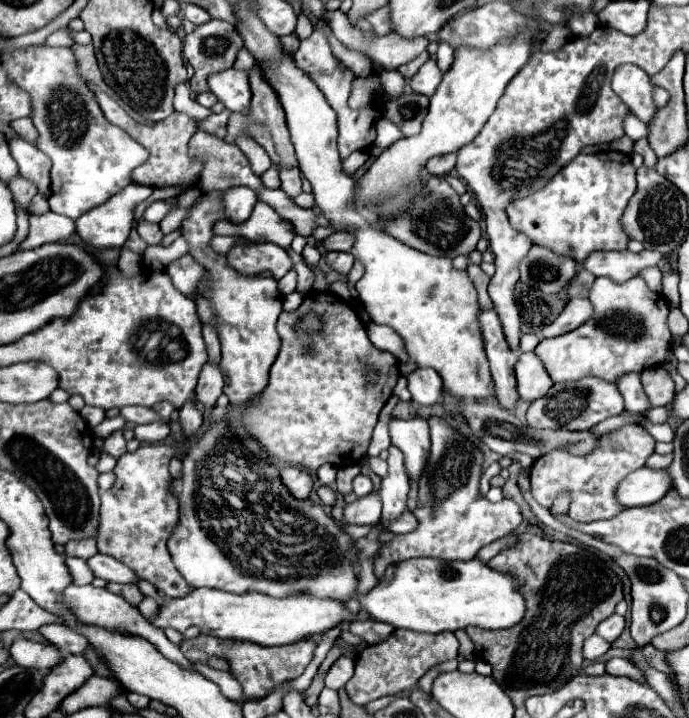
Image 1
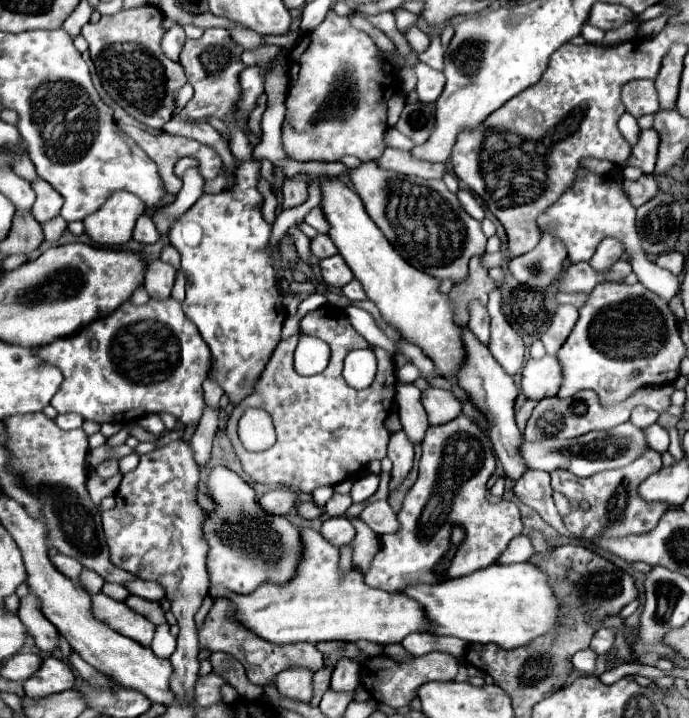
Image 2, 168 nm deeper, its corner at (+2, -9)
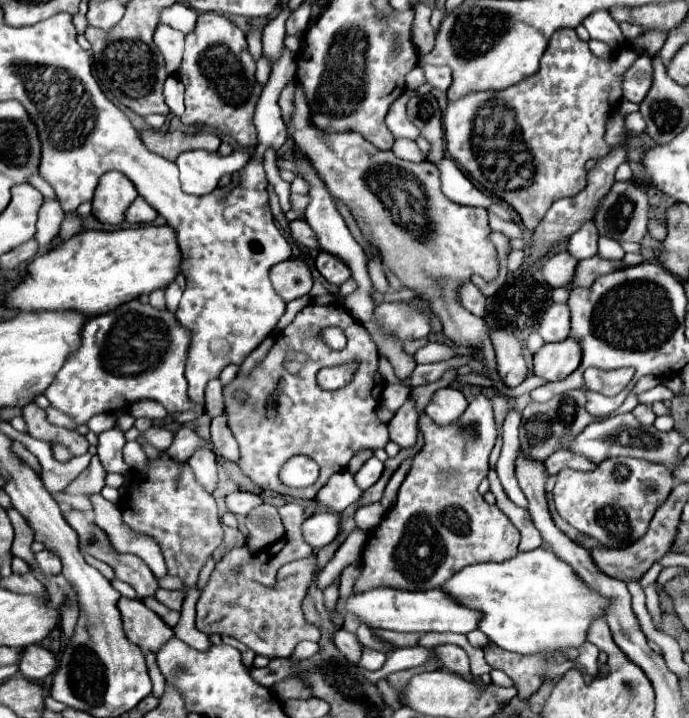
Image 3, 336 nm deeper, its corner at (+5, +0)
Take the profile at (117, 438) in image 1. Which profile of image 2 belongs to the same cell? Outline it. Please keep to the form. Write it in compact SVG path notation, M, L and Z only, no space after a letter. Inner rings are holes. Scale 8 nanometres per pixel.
M108 459L108 461L100 463L100 465L96 467L96 473L98 473L100 477L112 477L114 473L118 473L118 461L116 461L116 459Z

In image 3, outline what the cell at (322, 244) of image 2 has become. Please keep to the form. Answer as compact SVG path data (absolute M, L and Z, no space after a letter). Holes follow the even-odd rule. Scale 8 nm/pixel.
M293 220L293 222L289 222L289 230L291 230L291 236L293 236L295 240L299 240L303 246L307 246L307 248L317 248L315 232L311 230L311 226L307 226L305 220Z

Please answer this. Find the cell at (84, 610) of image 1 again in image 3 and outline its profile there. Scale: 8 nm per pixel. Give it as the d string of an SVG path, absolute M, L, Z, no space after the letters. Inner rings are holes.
M121 598L119 610L123 616L125 636L137 644L143 652L157 652L165 642L173 638L173 630L139 598Z

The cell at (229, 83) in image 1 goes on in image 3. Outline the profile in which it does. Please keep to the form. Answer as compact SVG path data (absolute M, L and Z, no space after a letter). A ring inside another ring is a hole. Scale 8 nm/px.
M257 28L249 30L245 36L247 36L247 44L249 44L253 58L259 60L259 56L261 56L261 30L257 30Z

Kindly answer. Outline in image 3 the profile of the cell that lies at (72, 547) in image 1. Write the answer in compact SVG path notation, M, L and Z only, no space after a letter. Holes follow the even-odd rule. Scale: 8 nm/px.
M43 550L43 552L35 554L35 568L39 568L45 574L59 574L61 572L61 562L55 554L51 554L49 550Z

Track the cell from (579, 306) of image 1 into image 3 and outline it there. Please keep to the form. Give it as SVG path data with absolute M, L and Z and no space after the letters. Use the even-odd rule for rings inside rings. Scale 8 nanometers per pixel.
M553 304L543 314L543 322L539 326L539 334L545 342L561 342L569 336L569 308L565 304Z

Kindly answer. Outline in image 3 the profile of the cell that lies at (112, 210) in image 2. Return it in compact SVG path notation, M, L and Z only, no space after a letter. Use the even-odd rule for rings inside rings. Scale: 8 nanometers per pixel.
M107 172L101 176L93 198L93 214L103 224L121 224L125 210L137 198L135 184L121 172Z

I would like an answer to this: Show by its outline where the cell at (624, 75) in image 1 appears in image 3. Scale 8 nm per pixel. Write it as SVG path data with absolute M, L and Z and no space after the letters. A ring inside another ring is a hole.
M641 54L625 72L623 72L623 98L629 102L639 104L647 90L651 88L651 58L647 54Z

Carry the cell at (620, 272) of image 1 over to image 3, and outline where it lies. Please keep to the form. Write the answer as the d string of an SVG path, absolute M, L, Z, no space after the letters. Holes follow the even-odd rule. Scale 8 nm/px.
M559 252L559 254L551 256L551 258L543 264L543 268L541 268L543 280L545 280L551 288L565 286L565 284L571 282L571 278L573 278L575 266L577 266L577 260L571 258L571 254Z

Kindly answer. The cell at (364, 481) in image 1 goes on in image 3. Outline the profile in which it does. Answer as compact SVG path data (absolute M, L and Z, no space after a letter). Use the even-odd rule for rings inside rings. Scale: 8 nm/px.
M373 456L373 458L369 458L369 460L361 466L361 470L355 474L355 482L359 482L359 486L363 486L363 490L367 490L369 486L373 486L373 484L379 480L381 472L383 472L383 462L379 462L379 460Z

